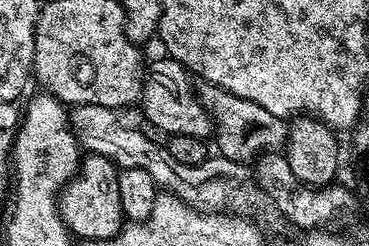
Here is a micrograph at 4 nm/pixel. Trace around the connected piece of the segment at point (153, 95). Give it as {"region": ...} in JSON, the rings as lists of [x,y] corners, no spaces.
{"region":[[[163,58],[147,64],[142,96],[142,108],[144,107],[145,115],[143,118],[149,123],[158,125],[158,129],[162,129],[168,135],[185,135],[207,140],[214,131],[212,114],[204,108],[194,87],[192,91],[191,81],[193,80],[190,78],[188,68],[183,67],[174,58]]]}

